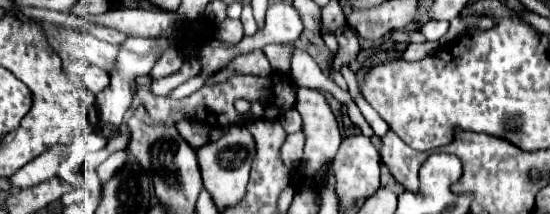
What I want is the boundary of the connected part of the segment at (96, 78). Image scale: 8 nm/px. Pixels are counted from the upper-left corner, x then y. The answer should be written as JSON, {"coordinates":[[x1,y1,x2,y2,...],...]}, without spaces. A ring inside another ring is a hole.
{"coordinates":[[90,66,90,68,86,70,82,82,84,82,84,86,86,86,92,94,98,94,98,92,102,92,102,90,108,86,110,78,108,78,108,72,106,72,106,70,100,70,100,68,96,68,96,66]]}

